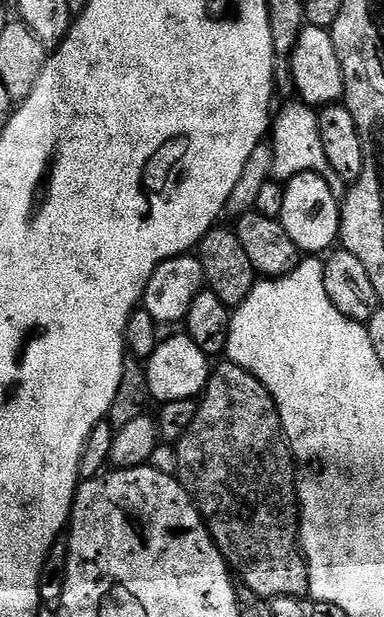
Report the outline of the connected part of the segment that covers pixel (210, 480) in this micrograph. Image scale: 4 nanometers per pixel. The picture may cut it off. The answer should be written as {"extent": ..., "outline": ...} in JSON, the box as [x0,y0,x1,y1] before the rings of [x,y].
{"extent":[175,361,309,599],"outline":[[[221,361],[212,367],[209,382],[197,402],[197,417],[191,428],[187,428],[175,444],[178,454],[176,479],[200,512],[213,543],[247,588],[268,599],[275,596],[305,598],[309,593],[309,569],[299,541],[298,473],[285,431],[281,429],[277,405],[271,392],[267,392],[254,374],[234,362]]]}

